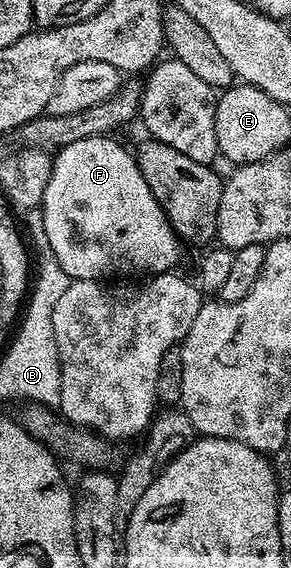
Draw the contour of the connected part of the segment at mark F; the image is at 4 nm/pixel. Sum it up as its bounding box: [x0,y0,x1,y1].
[41,135,181,282]

